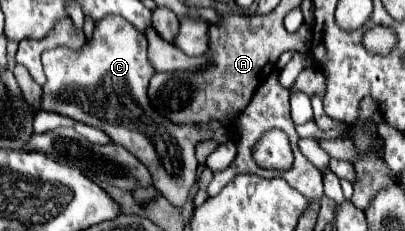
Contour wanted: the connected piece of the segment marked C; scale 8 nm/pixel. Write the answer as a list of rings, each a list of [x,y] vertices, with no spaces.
[[[102,18],[94,24],[92,40],[84,42],[80,50],[58,46],[42,54],[42,64],[48,82],[42,86],[40,110],[68,116],[76,122],[100,128],[114,144],[132,152],[152,174],[154,188],[174,206],[184,206],[196,184],[198,160],[194,146],[200,140],[216,140],[218,145],[230,140],[230,132],[220,128],[214,134],[198,132],[196,126],[178,126],[162,120],[150,108],[146,86],[156,74],[148,60],[148,42],[138,28],[126,18]]]

